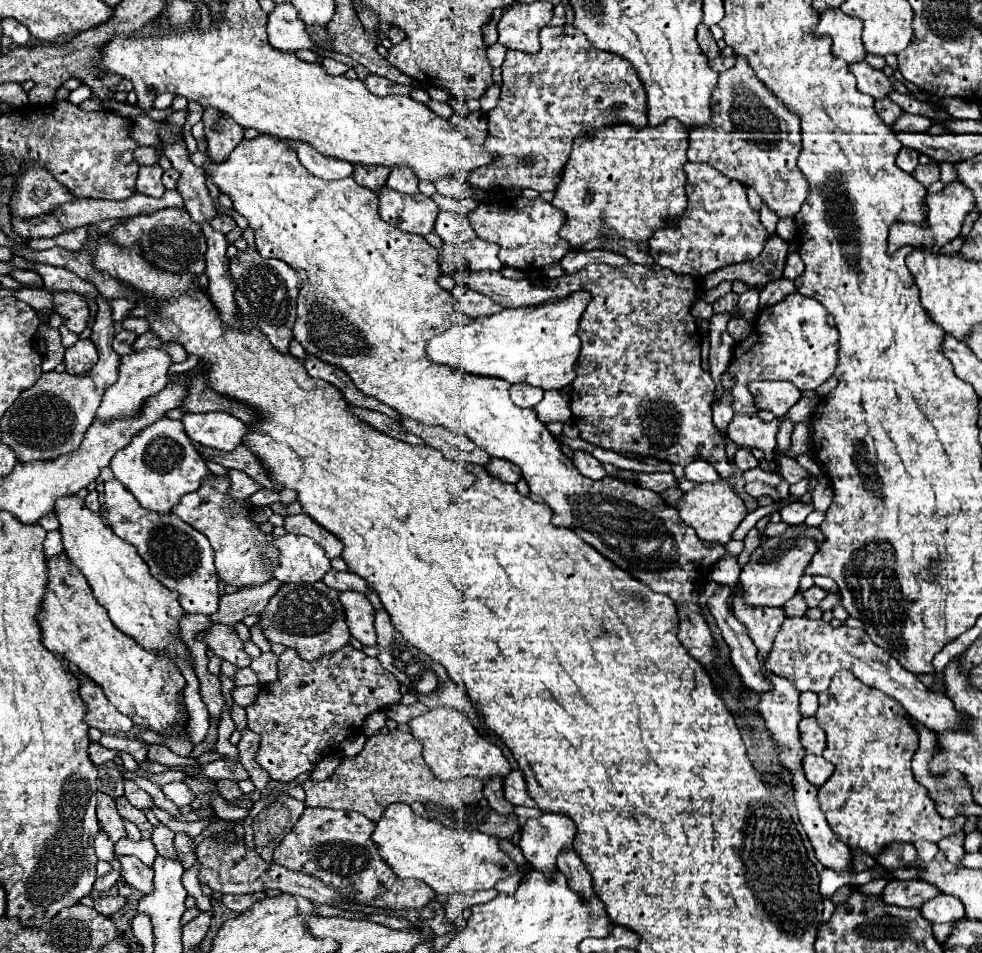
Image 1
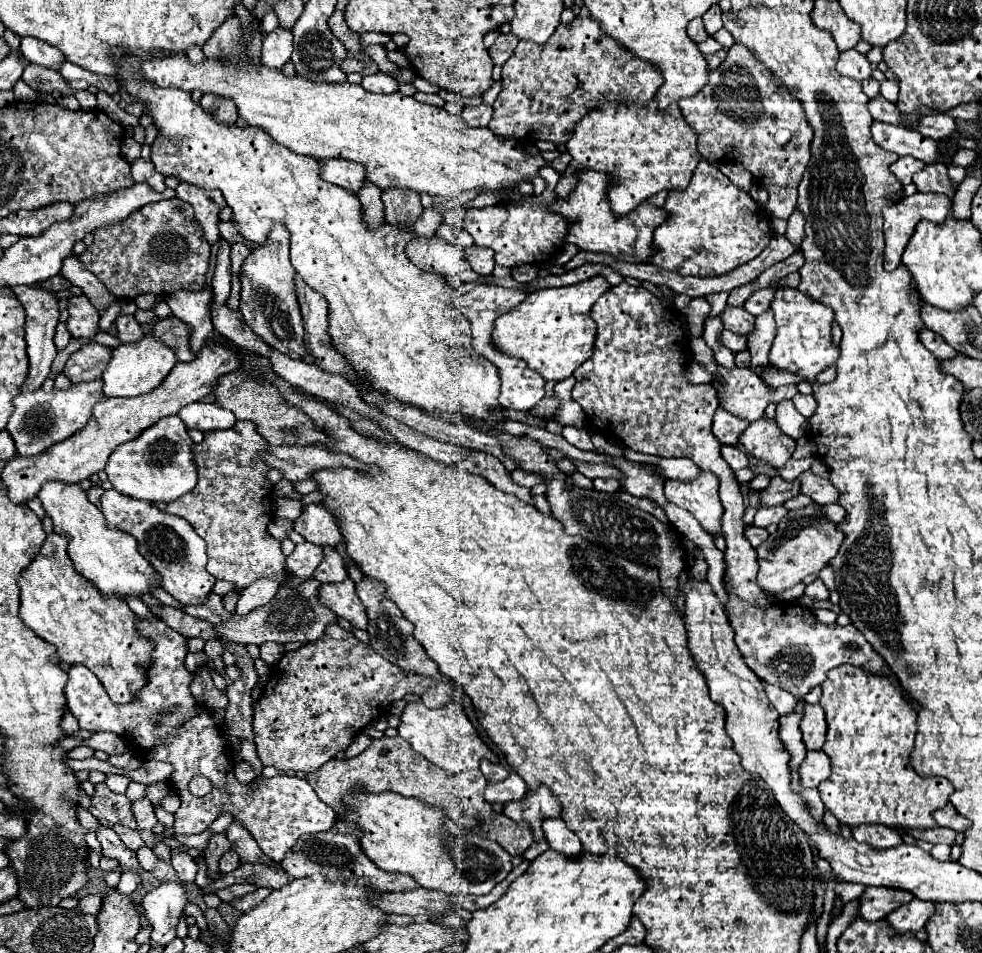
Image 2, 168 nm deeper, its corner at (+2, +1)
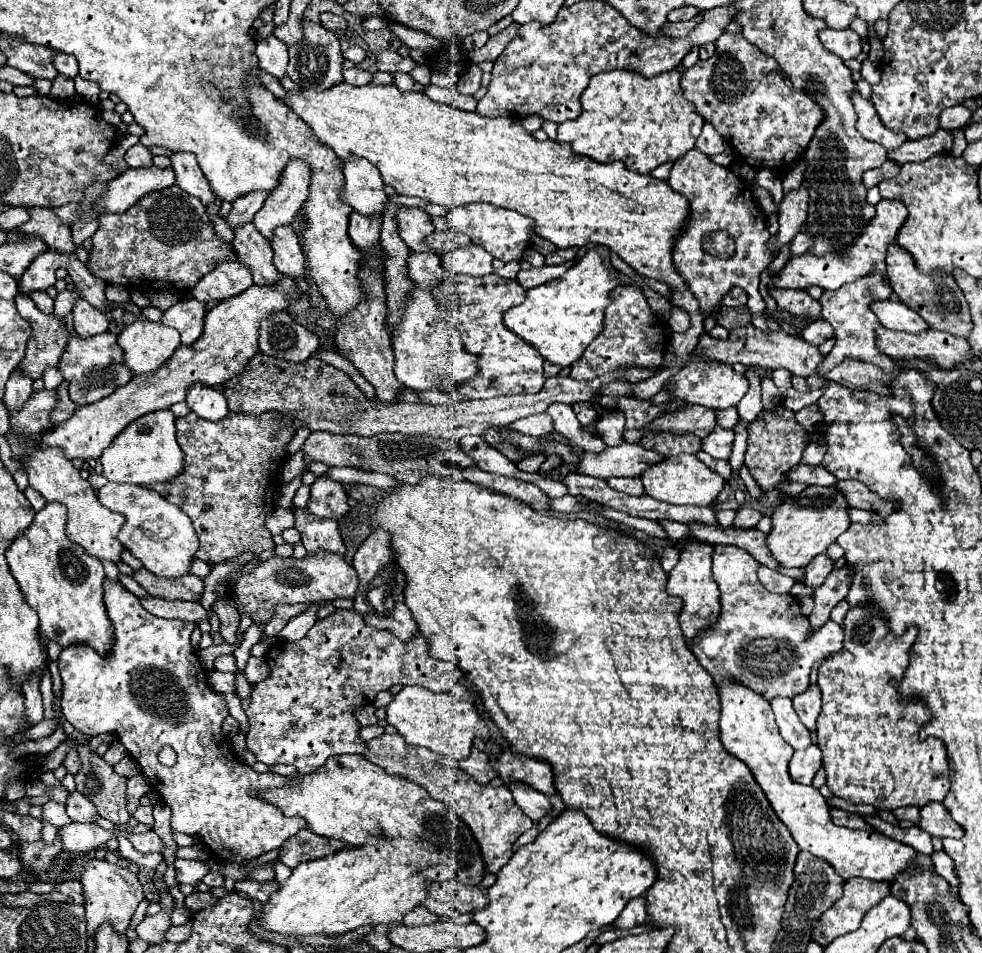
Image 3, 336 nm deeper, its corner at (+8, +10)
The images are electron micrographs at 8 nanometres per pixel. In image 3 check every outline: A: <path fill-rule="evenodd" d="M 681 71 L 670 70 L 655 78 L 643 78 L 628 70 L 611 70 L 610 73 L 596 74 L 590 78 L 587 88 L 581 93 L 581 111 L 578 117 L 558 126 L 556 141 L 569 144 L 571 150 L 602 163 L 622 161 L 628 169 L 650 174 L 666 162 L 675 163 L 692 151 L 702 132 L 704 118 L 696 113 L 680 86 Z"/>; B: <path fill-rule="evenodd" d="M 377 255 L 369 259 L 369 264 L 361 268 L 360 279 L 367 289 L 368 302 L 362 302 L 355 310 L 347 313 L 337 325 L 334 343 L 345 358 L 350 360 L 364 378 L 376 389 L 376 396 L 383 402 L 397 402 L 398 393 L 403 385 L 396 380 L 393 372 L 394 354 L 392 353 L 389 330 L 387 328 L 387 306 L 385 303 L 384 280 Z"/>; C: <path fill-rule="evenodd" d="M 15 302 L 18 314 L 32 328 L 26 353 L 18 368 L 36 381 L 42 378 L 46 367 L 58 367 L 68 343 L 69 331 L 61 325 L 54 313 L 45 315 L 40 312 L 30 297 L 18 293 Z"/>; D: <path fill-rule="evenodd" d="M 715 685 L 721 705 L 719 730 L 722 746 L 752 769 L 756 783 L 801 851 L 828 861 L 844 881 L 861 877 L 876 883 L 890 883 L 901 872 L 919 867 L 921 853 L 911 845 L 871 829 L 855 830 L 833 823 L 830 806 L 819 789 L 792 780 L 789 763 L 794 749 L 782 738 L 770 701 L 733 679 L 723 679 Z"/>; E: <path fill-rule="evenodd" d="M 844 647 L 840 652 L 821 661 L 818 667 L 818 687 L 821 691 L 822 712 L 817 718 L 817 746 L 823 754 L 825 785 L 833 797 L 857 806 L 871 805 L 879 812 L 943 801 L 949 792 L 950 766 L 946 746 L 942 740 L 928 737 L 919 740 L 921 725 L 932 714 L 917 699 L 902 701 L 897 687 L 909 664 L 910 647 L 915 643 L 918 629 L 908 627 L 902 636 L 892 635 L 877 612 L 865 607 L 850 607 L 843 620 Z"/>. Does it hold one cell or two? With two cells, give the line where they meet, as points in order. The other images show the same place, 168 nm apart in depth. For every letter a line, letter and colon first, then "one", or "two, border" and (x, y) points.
A: one
B: one
C: one
D: one
E: one

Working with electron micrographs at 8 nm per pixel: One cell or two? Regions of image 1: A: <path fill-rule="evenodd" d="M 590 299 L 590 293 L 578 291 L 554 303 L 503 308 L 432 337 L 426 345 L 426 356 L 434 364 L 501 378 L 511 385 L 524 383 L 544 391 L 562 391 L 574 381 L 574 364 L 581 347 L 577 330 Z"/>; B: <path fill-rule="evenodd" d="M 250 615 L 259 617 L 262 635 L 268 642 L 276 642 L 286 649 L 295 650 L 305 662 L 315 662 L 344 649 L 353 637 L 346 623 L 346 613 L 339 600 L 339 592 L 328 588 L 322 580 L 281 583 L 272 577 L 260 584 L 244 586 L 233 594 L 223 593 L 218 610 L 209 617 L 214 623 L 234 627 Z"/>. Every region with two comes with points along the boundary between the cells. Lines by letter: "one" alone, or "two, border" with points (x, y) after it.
A: one
B: two, border (283, 583), (269, 598), (260, 616)

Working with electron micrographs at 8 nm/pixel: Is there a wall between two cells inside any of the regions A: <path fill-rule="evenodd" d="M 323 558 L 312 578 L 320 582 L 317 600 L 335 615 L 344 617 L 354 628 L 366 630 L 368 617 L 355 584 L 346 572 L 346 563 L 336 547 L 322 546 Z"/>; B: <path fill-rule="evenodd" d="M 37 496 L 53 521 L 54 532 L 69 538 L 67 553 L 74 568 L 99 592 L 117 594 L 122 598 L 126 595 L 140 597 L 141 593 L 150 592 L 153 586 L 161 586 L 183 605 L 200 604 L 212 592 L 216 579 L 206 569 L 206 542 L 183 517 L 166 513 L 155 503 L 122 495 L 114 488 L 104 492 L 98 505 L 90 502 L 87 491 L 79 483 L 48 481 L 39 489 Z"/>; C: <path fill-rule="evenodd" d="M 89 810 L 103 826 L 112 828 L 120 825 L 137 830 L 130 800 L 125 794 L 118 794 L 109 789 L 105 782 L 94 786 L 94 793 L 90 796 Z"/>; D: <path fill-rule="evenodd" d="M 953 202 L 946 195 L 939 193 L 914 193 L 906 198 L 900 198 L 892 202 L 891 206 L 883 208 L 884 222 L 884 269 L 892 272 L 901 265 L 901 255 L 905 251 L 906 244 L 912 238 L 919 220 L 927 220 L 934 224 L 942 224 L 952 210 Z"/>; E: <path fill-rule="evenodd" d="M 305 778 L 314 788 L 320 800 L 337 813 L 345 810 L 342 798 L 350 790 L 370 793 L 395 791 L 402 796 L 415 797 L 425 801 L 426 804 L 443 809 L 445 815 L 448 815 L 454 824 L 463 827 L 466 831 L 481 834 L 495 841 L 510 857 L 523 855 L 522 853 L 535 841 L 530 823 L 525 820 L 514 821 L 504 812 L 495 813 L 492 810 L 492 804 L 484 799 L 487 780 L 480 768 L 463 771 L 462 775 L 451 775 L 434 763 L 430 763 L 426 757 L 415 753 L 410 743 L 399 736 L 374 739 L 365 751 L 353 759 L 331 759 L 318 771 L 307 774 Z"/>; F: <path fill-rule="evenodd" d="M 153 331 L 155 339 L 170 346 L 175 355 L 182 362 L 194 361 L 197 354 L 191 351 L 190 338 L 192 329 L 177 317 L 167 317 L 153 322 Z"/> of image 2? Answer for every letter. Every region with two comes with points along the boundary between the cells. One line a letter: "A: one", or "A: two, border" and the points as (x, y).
A: two, border (347, 576), (339, 582), (322, 582), (320, 584)
B: two, border (98, 504), (110, 526), (128, 532), (136, 539), (138, 551), (151, 564), (161, 585)
C: one
D: one
E: one
F: one

